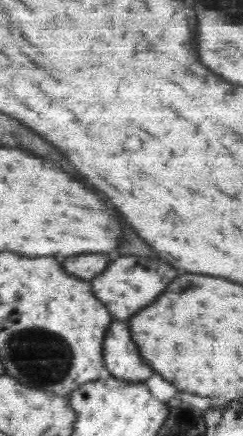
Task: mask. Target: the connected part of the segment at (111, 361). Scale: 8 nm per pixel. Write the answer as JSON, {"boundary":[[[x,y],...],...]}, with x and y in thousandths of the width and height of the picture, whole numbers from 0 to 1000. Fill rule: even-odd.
{"boundary":[[[461,741],[424,796],[436,856],[502,874],[601,874],[626,846],[584,828],[519,741]]]}

